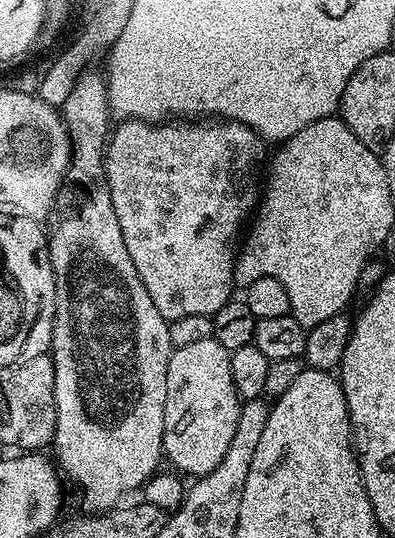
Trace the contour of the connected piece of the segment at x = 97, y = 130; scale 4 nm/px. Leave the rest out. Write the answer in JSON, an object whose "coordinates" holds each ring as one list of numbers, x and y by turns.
{"coordinates":[[94,69,82,71,79,79,75,81,72,93,68,94,68,99,61,105,60,110,62,120,66,123,70,134,72,154,64,176,65,182,71,183,71,187,67,186,60,195,61,206,64,205,66,208,63,209,62,216,58,220,56,220,57,218,53,220,54,228,49,228,48,231,50,264,56,289,54,324,52,325,49,350,49,354,54,360,54,404,56,405,52,451,58,454,56,463,61,474,69,482,71,479,78,486,78,491,82,494,82,503,86,506,83,508,90,513,101,513,119,506,123,502,122,495,128,494,129,491,137,492,146,480,151,479,159,470,158,462,163,462,164,401,168,397,168,361,172,350,171,324,162,316,160,309,156,309,156,305,152,305,152,297,148,297,148,289,144,289,144,281,140,281,140,273,136,273,136,265,132,265,132,257,128,257,128,245,124,245,124,233,120,233,120,221,116,221,116,209,112,209,112,197,106,184,106,144,112,131,112,122,110,123,112,112,106,92,105,78,99,72,97,75]]}

